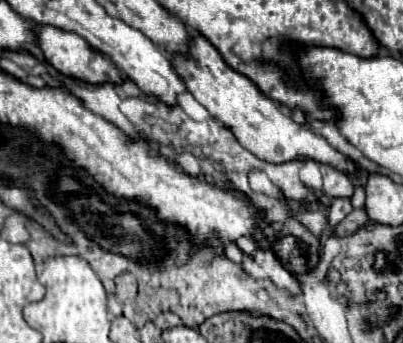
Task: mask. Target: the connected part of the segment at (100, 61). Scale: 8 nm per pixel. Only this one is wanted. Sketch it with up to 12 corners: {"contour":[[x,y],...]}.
{"contour":[[37,25],[45,59],[87,83],[121,83],[117,67],[77,33]]}

